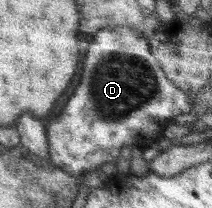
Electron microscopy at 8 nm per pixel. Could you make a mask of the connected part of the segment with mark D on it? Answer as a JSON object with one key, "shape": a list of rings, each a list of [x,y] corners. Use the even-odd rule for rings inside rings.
{"shape":[[[106,28],[94,34],[92,43],[88,45],[88,53],[86,53],[86,57],[84,57],[84,67],[82,67],[82,79],[80,79],[80,85],[76,87],[74,95],[68,99],[68,103],[64,105],[64,109],[62,109],[60,114],[57,117],[54,117],[54,119],[50,121],[50,125],[48,125],[48,160],[54,167],[59,167],[66,173],[79,179],[83,173],[98,168],[103,163],[115,161],[120,158],[119,153],[122,147],[132,148],[132,145],[139,145],[146,148],[154,142],[163,140],[164,129],[173,122],[172,117],[182,115],[182,113],[190,113],[193,106],[191,99],[167,78],[167,75],[162,69],[160,69],[156,59],[151,55],[150,48],[151,47],[149,46],[147,39],[144,37],[144,34],[142,34],[140,30],[136,30],[136,28]]]}

